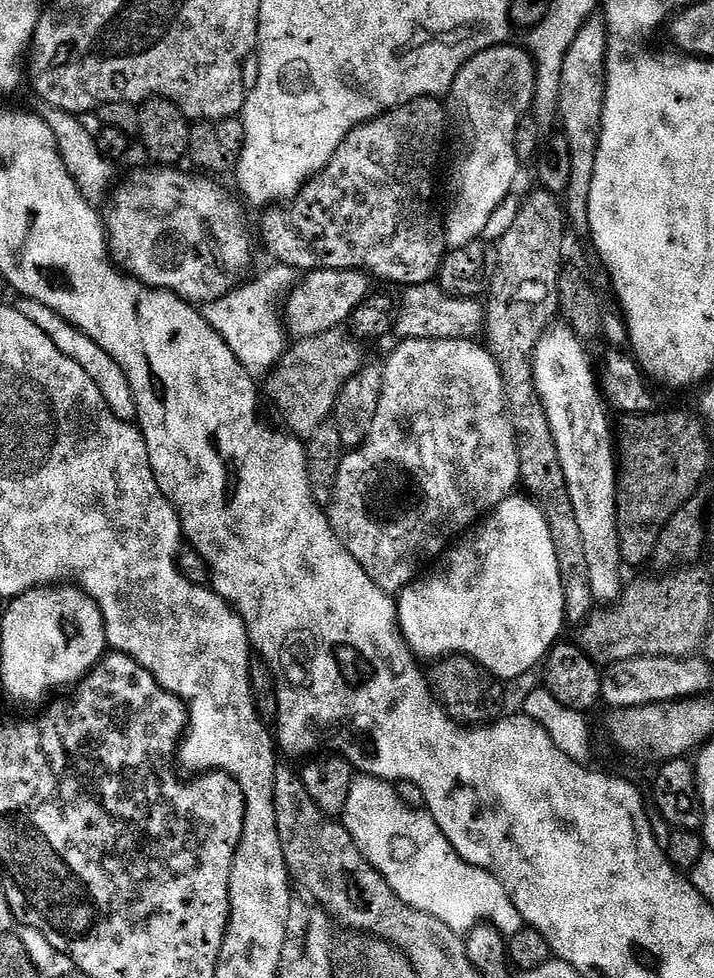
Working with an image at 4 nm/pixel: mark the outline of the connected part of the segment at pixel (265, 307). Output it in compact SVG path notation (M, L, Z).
M276 266L272 269L273 272L266 273L261 280L253 279L222 298L211 301L204 312L210 326L219 336L224 336L241 363L256 374L271 373L286 351L284 336L280 333L285 331L286 320L282 315L281 305L276 305L276 299L280 295L283 297L293 287L292 268Z

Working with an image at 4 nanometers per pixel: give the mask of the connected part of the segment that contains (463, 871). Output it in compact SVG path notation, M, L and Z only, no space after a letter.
M364 774L353 779L352 788L348 791L346 806L342 813L342 823L348 828L354 840L360 841L368 848L369 855L380 868L388 874L389 880L396 884L401 896L420 908L428 909L435 915L448 920L447 925L461 934L472 933L482 922L493 922L506 934L521 931L522 917L519 909L512 902L511 895L504 887L503 880L492 875L486 868L467 864L463 857L456 853L451 841L438 822L427 811L417 810L407 803L399 791L395 792L384 780L379 780L376 774Z

